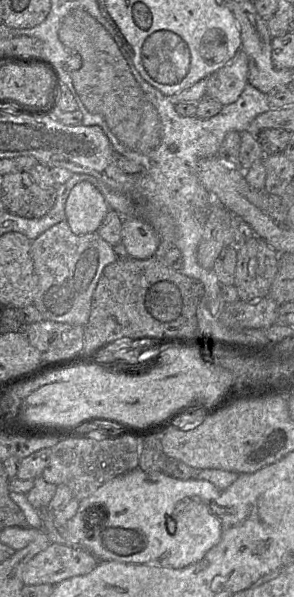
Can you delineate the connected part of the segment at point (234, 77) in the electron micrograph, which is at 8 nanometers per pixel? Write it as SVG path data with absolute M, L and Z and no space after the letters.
M241 49L225 66L206 79L206 96L223 106L235 102L248 84L248 70L248 58Z

